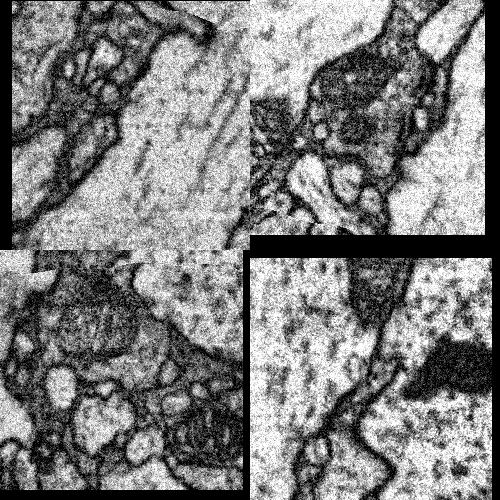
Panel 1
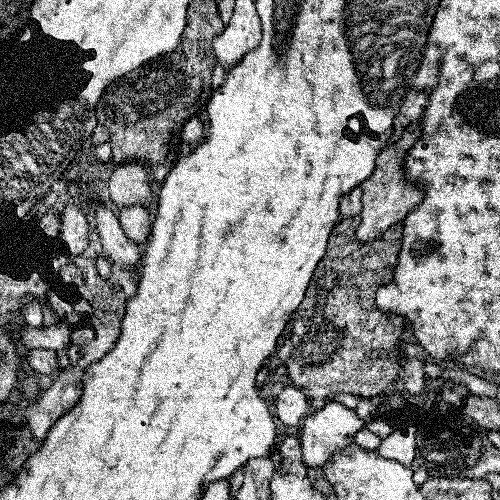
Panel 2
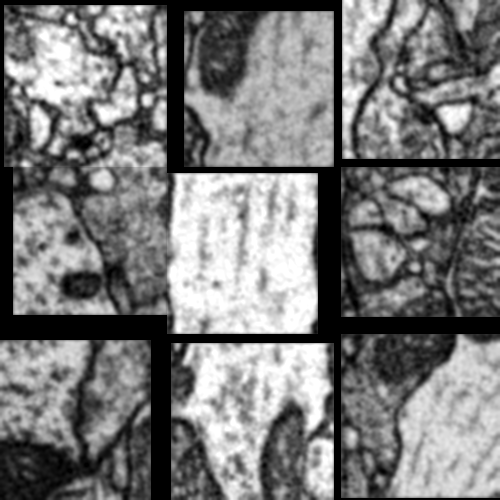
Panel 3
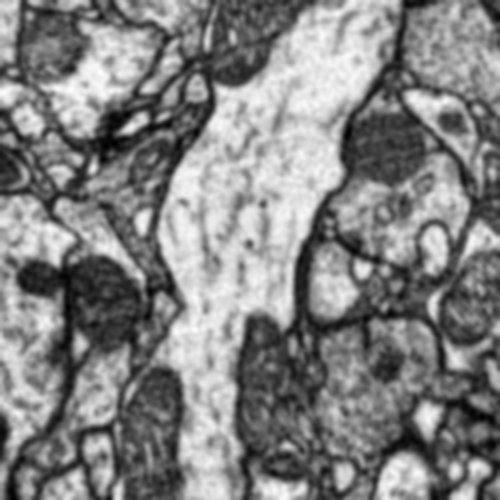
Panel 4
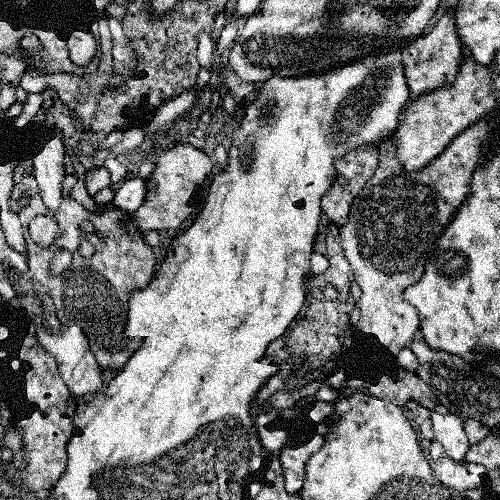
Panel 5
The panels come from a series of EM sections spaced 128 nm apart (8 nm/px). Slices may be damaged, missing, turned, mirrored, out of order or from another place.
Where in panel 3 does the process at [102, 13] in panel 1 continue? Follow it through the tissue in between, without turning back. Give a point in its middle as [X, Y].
[433, 201]

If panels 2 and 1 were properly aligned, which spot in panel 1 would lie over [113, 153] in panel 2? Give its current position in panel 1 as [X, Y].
[336, 143]

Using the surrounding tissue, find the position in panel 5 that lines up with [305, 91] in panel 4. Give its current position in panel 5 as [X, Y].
[162, 393]

